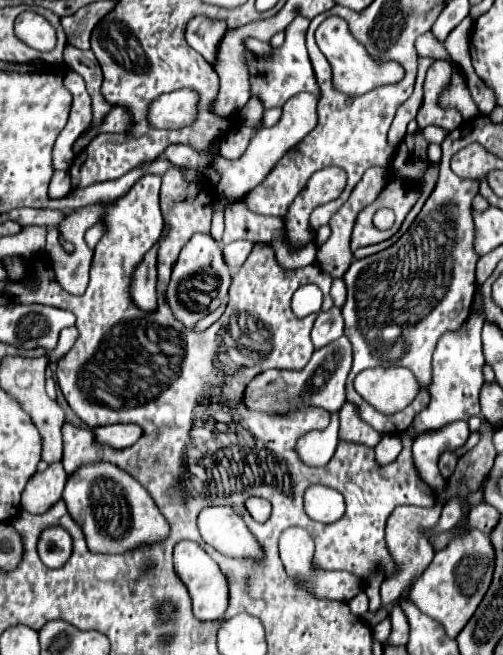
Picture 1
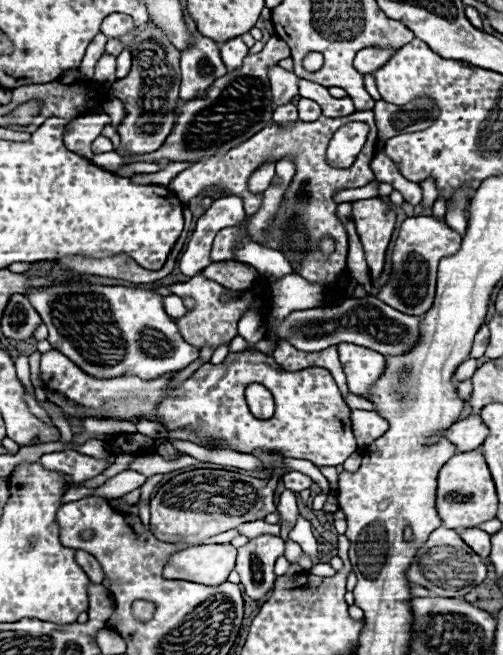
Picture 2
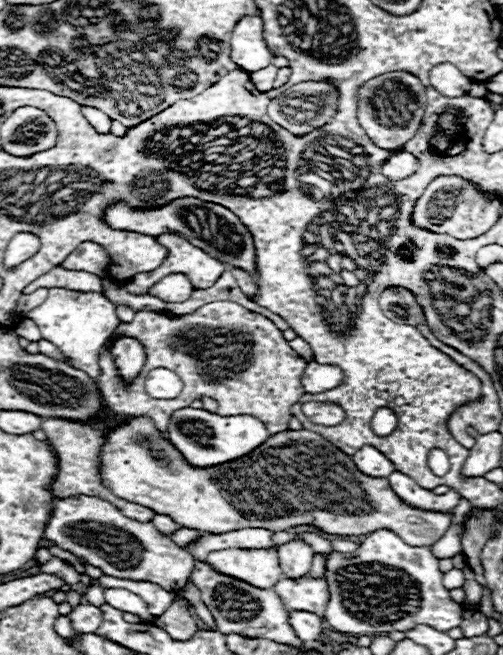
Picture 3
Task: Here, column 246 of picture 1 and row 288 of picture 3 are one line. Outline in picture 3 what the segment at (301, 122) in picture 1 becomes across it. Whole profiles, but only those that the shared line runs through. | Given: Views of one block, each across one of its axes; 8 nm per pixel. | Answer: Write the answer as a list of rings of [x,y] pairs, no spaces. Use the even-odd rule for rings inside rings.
[[[170,274],[148,290],[150,296],[156,296],[164,302],[182,302],[190,296],[190,292],[194,292],[194,288],[190,280],[186,280],[186,276],[182,274]]]

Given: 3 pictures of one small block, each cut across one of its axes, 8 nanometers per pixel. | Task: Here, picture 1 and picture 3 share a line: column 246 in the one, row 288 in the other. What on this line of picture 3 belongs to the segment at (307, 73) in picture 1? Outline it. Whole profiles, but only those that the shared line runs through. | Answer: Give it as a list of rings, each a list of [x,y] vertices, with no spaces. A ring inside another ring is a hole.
[[[50,288],[48,298],[40,306],[26,312],[26,318],[30,318],[38,326],[44,340],[50,340],[68,358],[70,366],[84,370],[92,378],[98,378],[102,374],[98,366],[100,348],[112,340],[114,330],[120,326],[116,306],[106,296],[98,292]]]

